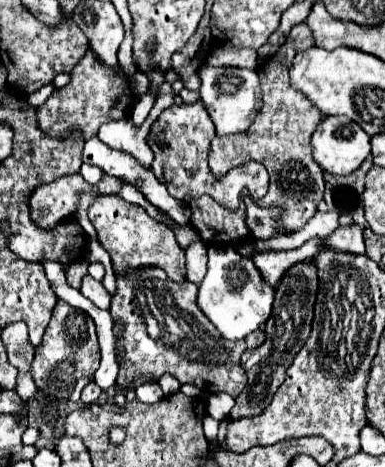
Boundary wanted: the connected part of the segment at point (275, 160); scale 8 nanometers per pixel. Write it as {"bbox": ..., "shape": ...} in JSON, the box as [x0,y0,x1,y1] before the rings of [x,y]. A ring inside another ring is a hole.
{"bbox":[208,25,324,233],"shape":[[[296,25],[290,31],[286,43],[278,49],[278,53],[266,59],[258,69],[260,87],[262,87],[262,109],[258,117],[244,133],[230,135],[230,137],[216,137],[212,141],[212,149],[208,157],[211,171],[224,172],[224,176],[230,169],[240,167],[248,161],[258,161],[266,165],[266,171],[270,175],[270,189],[262,203],[266,207],[270,205],[282,207],[284,215],[280,223],[286,225],[286,229],[290,229],[292,233],[306,225],[306,221],[316,213],[316,205],[322,201],[324,195],[322,169],[314,161],[310,149],[310,137],[318,121],[322,121],[322,115],[316,109],[316,105],[308,101],[308,97],[302,97],[298,89],[296,91],[292,89],[288,77],[288,69],[292,65],[294,55],[314,45],[316,41],[308,25]]]}

